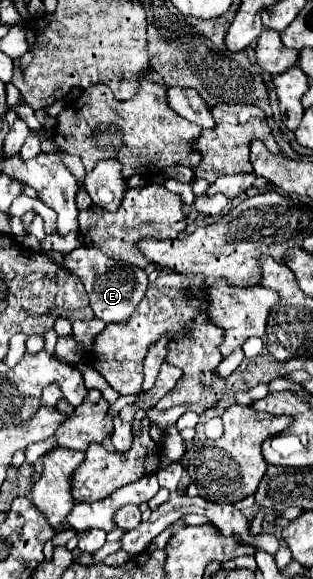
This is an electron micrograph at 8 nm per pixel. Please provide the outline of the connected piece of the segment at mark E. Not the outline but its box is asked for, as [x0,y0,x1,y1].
[63,247,147,323]

